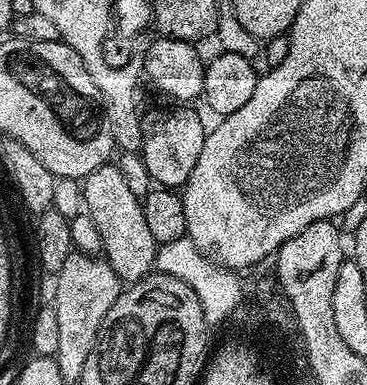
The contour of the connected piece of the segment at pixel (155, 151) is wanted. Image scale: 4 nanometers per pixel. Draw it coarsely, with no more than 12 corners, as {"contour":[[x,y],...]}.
{"contour":[[171,105],[142,116],[145,169],[160,187],[187,182],[208,128]]}

